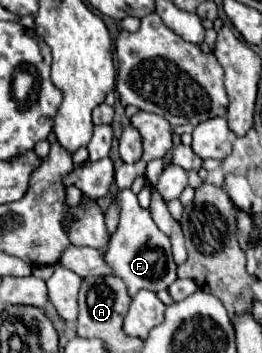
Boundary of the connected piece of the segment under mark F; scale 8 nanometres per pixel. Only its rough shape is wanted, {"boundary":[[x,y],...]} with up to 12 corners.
{"boundary":[[131,190],[105,260],[135,296],[177,280],[169,238]]}

